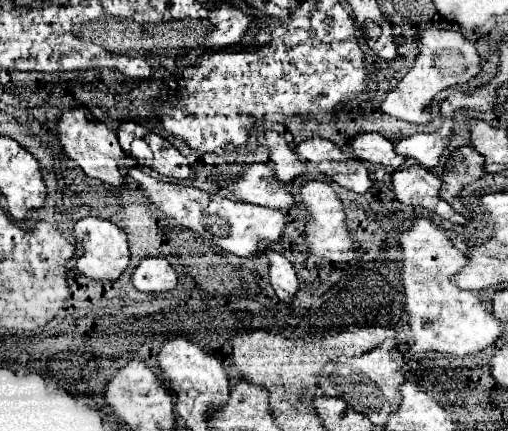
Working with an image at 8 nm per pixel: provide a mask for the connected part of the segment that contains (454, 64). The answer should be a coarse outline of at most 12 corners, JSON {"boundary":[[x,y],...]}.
{"boundary":[[427,28],[379,110],[427,124],[437,92],[479,72],[459,32]]}

